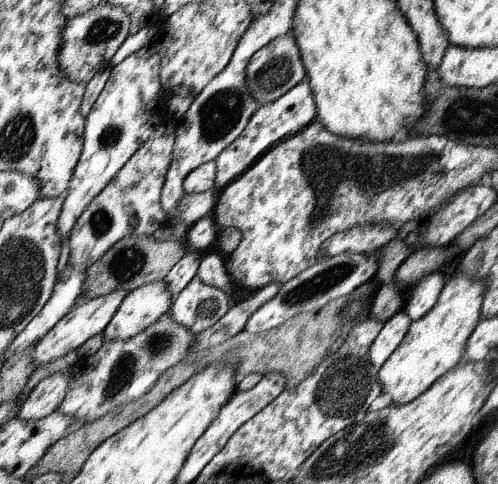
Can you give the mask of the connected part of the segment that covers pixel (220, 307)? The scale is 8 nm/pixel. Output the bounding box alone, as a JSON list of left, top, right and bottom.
[172,276,232,334]

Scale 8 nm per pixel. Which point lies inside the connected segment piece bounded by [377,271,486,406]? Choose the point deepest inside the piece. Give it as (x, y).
(434, 344)

